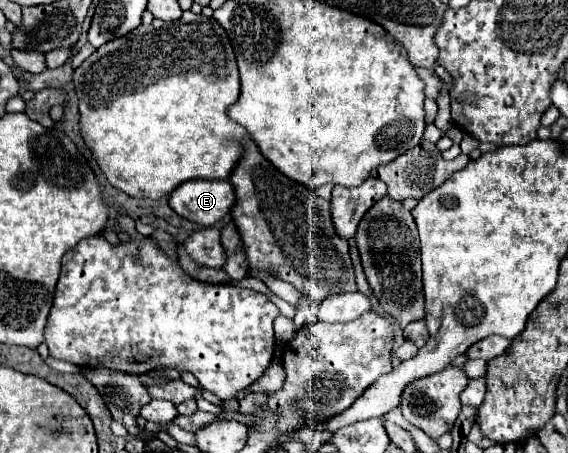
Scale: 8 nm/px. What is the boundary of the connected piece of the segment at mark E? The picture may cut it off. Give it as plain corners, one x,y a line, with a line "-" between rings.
188,181
170,193
170,207
188,221
212,227
236,205
230,181

